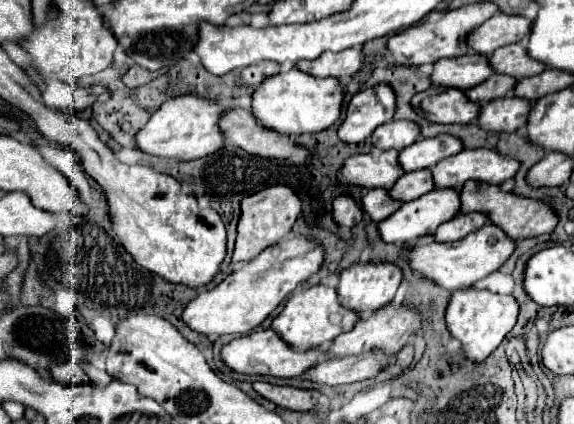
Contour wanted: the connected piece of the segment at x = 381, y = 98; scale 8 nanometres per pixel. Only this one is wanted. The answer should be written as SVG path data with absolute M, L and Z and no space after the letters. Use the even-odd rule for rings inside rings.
M388 84L372 86L364 92L352 96L346 118L338 126L338 138L346 144L360 144L376 130L376 126L392 120L394 114L394 94Z

